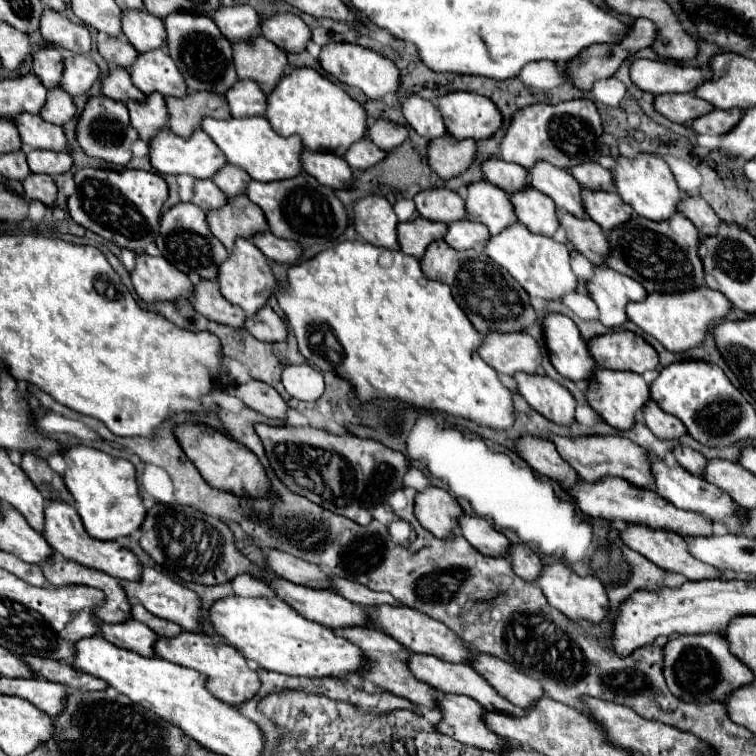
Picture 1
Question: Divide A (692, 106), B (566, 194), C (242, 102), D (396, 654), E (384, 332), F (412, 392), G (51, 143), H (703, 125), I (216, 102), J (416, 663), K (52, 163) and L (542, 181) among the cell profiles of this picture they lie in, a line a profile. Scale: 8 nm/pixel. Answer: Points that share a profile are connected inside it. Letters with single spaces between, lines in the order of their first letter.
A
B L
C
D
E F
G
H
I
J
K

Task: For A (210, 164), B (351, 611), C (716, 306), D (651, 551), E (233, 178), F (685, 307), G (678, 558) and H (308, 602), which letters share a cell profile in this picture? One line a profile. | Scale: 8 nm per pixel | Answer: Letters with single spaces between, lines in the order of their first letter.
A
B H
C F
D G
E

